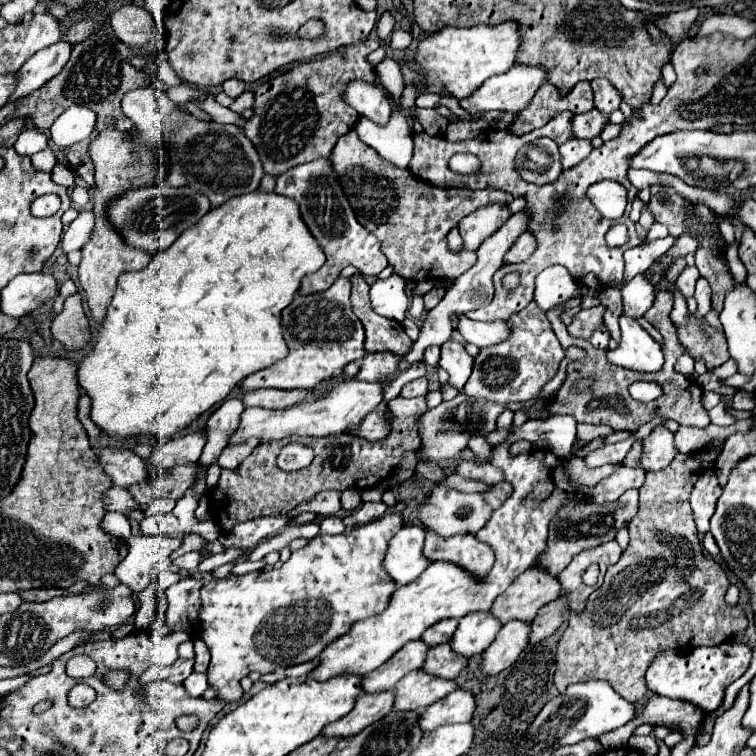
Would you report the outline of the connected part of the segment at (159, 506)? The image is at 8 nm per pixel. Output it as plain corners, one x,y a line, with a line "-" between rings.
156,499
148,509
146,509
146,515
166,515
174,509
176,501
174,499

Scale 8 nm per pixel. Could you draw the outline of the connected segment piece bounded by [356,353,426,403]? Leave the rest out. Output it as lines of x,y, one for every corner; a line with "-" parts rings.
366,353
356,379
360,381
382,381
384,401
390,403
398,397
402,385
426,375
424,361
416,361
406,369
400,369
402,357
394,353

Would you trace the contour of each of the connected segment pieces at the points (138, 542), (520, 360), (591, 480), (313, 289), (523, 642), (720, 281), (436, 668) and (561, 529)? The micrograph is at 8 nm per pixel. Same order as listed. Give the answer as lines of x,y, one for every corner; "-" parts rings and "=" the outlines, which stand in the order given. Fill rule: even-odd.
138,535
128,539
128,555
116,567
116,577
120,583
130,587
134,593
140,593
152,581
152,567
158,557
168,557
174,549
178,549
182,539
168,537
150,537
=
530,301
526,309
514,313
514,317
506,321
506,325
510,329
510,337
498,345
480,349
480,353
476,355
472,375
464,387
464,393
468,397
500,405
530,401
536,399
542,387
558,373
564,351
550,327
550,321
538,309
538,305
534,305
534,301
=
570,457
566,461
566,471
570,475
572,481
576,483
582,483
582,485
596,485
600,479
604,479
606,475
612,473
612,467
610,465
602,465
602,467
596,467
596,469
590,469
586,463
584,463
584,457
=
316,159
312,163
288,169
286,173
282,173
282,177
276,179
276,193
288,195
298,201
304,223
308,225
310,233
316,237
322,251
326,253
326,263
316,273
310,273
302,279
298,295
314,295
326,291
336,281
340,271
348,265
360,269
362,275
374,275
374,277
388,265
384,253
380,251
378,239
356,221
354,211
346,195
342,193
342,187
334,177
328,159
=
508,621
500,629
500,633
494,639
494,643
484,651
482,671
486,675
500,673
502,669
510,667
518,659
518,655
528,645
530,625
532,625
530,621
=
698,203
698,215
702,215
702,225
698,229
698,233
702,235
700,241
700,249
695,253
695,265
704,279
708,279
710,287
712,287
712,309
714,311
722,311
724,305
724,297
728,293
728,289
734,287
732,275
730,275
729,267
720,257
722,251
725,251
727,242
714,226
714,211
708,209
706,205
=
442,643
442,645
430,647
422,669
430,675
454,679
462,669
466,669
468,661
470,661
468,657
454,657
454,649
450,649
448,643
=
630,489
626,491
618,501
614,503
602,503
602,505
568,505
550,521
550,537
548,537
548,549
542,553
540,565
546,567
552,575
558,575
574,555
584,551
586,547
596,547
600,543
606,543
616,537
616,533
630,523
634,513
638,511
638,491

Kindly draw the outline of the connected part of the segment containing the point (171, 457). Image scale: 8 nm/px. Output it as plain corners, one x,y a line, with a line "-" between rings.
188,433
178,439
170,439
158,447
154,447
150,455
150,463
162,469
170,469
176,465
184,465
190,461
198,461
202,449
206,445
206,437
202,433

